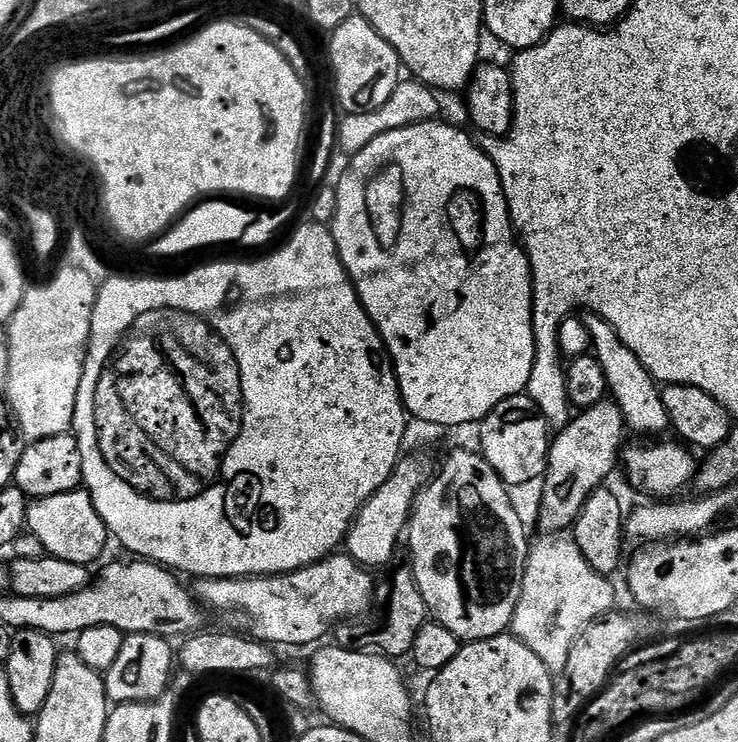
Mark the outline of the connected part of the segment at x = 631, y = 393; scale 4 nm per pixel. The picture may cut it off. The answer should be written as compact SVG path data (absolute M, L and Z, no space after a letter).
M585 311L582 316L586 330L592 339L591 351L596 360L602 366L602 374L606 374L606 382L611 399L616 401L620 408L620 413L624 419L625 425L632 428L644 438L656 438L669 431L670 421L666 402L664 401L661 389L658 387L658 381L642 366L638 354L618 338L616 328L610 326L610 322L602 319L597 312Z

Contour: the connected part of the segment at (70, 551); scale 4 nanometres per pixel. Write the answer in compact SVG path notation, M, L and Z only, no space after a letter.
M83 487L66 494L33 499L28 505L26 528L38 538L39 542L42 542L47 555L58 558L62 562L92 566L92 563L103 554L108 540L110 544L110 533L106 522L102 522L98 510L94 510L94 502Z

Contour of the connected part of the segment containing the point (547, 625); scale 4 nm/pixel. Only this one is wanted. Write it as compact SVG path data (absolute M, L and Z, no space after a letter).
M548 534L531 545L528 562L524 566L522 594L514 610L510 629L523 644L530 646L546 670L558 674L566 670L570 646L599 616L617 607L613 581L600 576L582 558L575 539L568 534Z

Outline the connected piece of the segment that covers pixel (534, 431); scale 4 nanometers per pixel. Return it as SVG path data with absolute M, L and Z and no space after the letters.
M526 394L506 398L479 425L479 451L484 461L513 489L532 484L548 471L550 425L542 410Z

